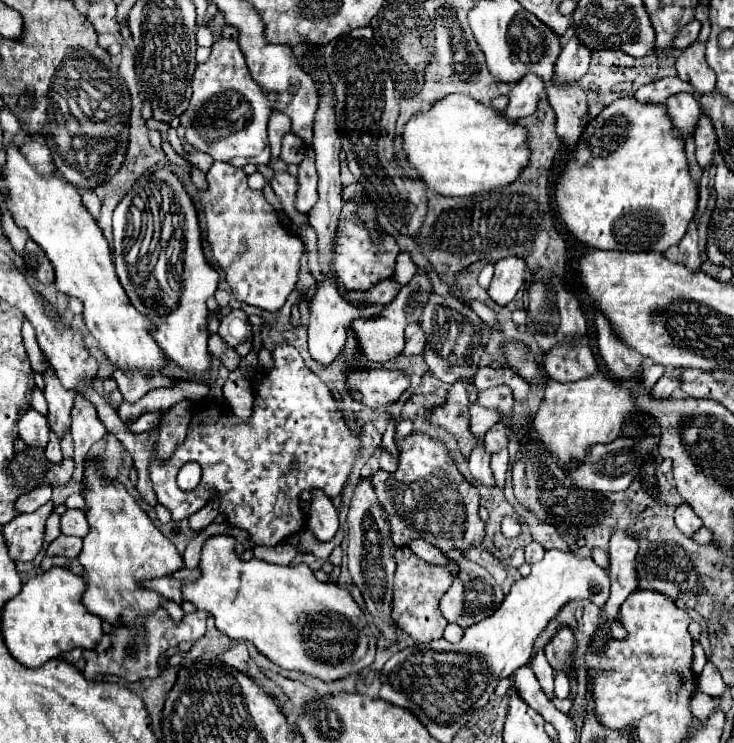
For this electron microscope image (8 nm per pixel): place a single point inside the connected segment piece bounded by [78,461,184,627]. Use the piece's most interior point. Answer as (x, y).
(123, 549)

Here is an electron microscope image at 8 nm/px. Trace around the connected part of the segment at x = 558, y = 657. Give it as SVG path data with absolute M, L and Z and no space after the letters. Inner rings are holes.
M562 627L544 649L554 671L562 669L570 679L576 679L576 637L570 629Z

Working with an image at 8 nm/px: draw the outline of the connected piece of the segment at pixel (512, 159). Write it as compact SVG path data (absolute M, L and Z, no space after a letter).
M448 95L436 101L430 111L414 115L406 123L404 147L406 147L410 163L422 175L426 187L446 197L468 197L474 193L492 191L492 189L514 183L518 175L522 173L522 169L528 165L530 153L532 153L528 147L528 131L522 125L508 121L502 113L466 95Z

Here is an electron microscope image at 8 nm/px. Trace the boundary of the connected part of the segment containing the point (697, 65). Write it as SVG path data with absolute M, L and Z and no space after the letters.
M696 43L696 45L690 45L686 47L686 51L680 53L680 57L676 59L676 71L678 71L678 77L690 85L694 85L696 93L704 95L704 93L710 93L714 89L714 71L706 65L706 59L704 59L704 43Z

